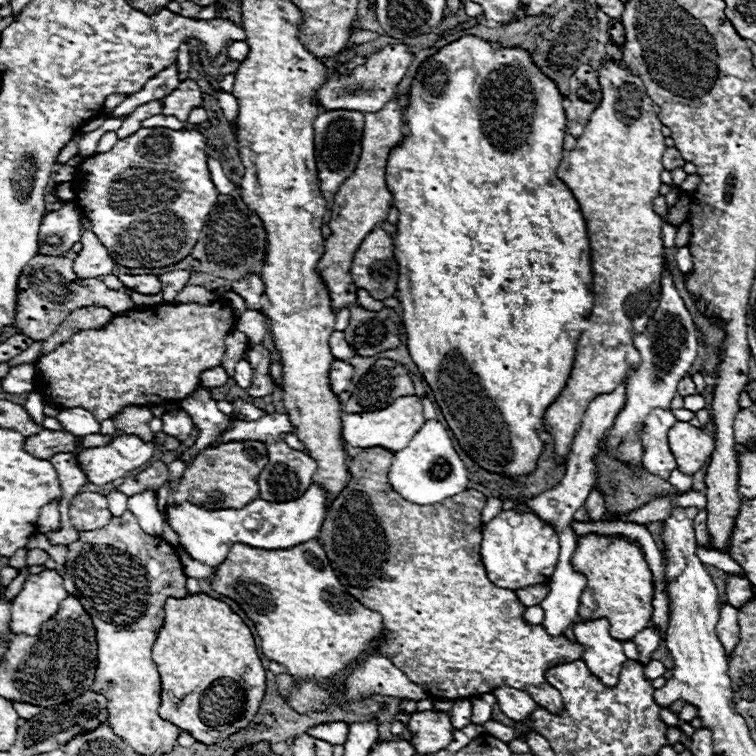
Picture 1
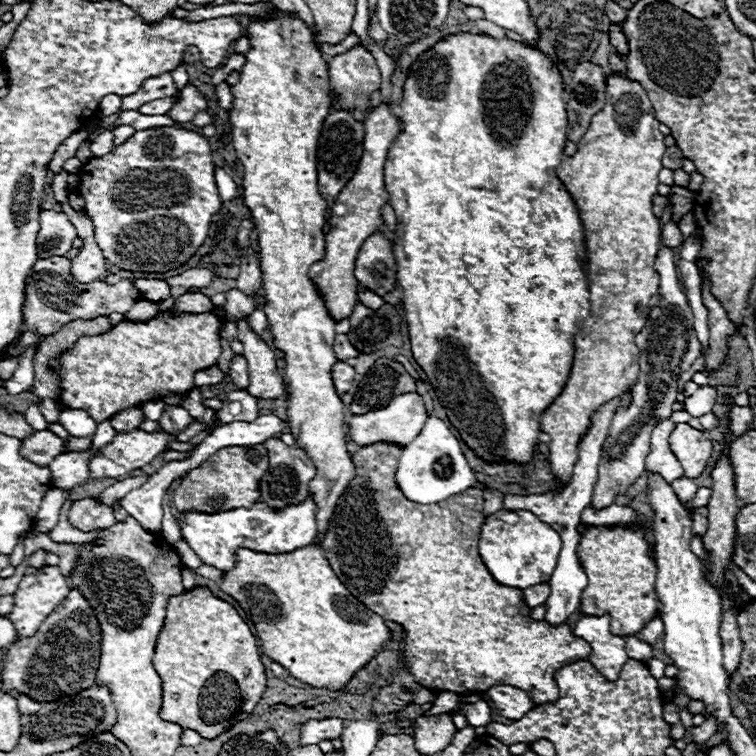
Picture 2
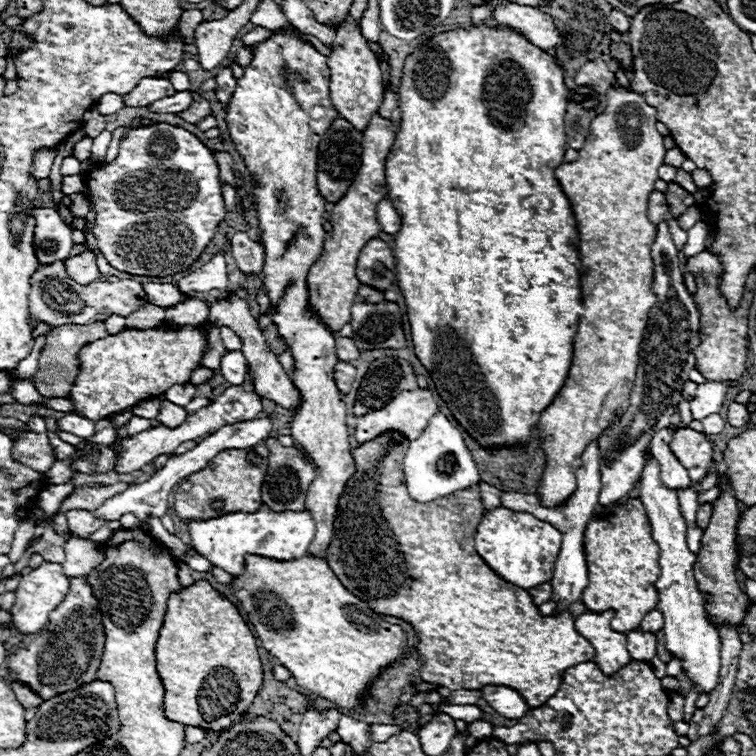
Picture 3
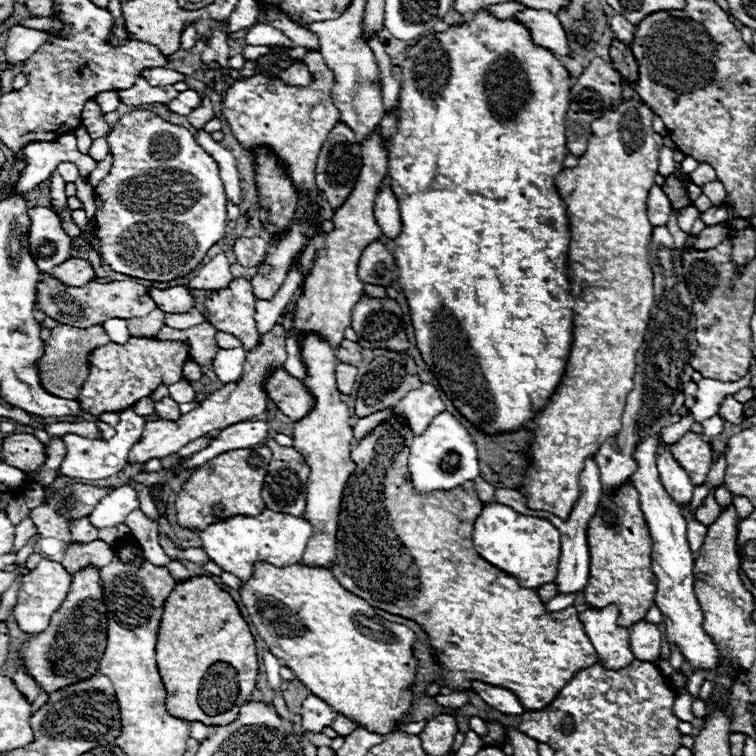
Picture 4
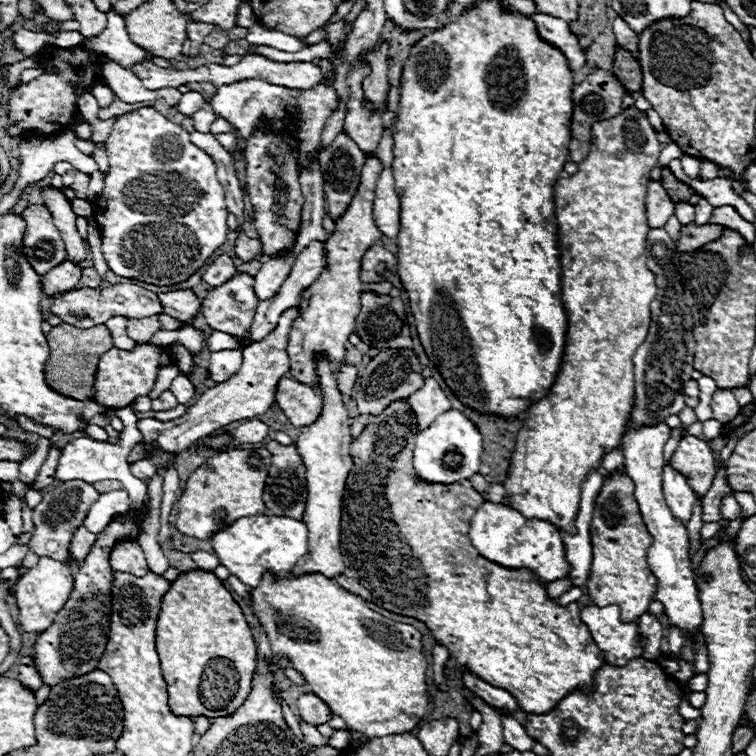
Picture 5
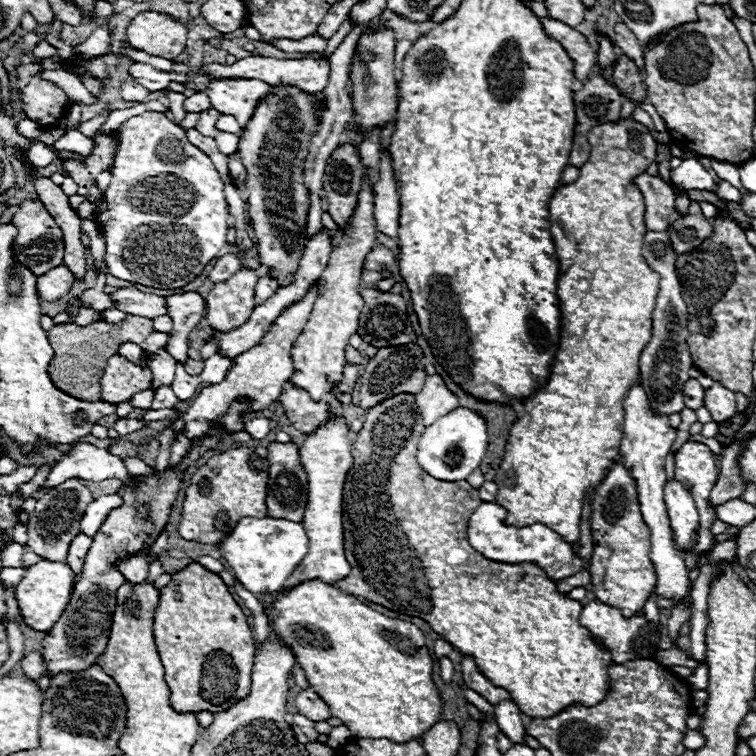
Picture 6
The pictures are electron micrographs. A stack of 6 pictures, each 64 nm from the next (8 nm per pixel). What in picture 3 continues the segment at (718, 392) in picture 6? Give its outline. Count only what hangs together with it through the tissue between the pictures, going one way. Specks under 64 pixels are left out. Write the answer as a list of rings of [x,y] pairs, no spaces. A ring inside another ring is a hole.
[[[730,402],[730,406],[728,406],[728,424],[730,426],[740,428],[740,426],[744,426],[748,422],[748,418],[750,418],[750,414],[748,414],[748,410],[746,410],[744,404]]]

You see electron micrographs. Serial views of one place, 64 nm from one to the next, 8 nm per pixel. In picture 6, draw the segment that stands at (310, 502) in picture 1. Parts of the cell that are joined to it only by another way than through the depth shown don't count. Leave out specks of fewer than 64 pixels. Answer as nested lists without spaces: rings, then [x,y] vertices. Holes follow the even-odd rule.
[[[246,516],[232,528],[232,534],[220,544],[220,550],[242,586],[260,596],[264,592],[276,592],[284,586],[286,578],[308,554],[308,536],[302,524],[290,520]]]

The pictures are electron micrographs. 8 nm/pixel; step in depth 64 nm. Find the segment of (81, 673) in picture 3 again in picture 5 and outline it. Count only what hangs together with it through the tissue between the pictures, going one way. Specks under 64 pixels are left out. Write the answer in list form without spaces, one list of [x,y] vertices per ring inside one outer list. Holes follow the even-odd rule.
[[[132,512],[124,516],[112,518],[106,530],[96,534],[96,542],[82,562],[82,568],[74,574],[74,590],[64,604],[64,610],[56,614],[52,626],[40,634],[34,646],[34,658],[36,668],[40,670],[42,680],[48,686],[56,686],[56,682],[64,678],[76,678],[80,674],[88,674],[96,670],[96,664],[100,656],[104,654],[108,632],[110,632],[110,590],[114,584],[112,568],[110,568],[110,552],[116,548],[116,544],[124,540],[138,540],[138,522],[132,516]]]

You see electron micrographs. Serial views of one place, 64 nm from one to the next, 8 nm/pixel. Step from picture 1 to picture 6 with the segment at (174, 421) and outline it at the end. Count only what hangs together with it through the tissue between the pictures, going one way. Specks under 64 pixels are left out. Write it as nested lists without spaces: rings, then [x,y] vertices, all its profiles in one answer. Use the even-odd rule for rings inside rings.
[[[160,386],[156,390],[154,402],[152,402],[152,410],[162,410],[162,408],[174,408],[174,404],[178,404],[178,398],[172,390],[172,386]]]

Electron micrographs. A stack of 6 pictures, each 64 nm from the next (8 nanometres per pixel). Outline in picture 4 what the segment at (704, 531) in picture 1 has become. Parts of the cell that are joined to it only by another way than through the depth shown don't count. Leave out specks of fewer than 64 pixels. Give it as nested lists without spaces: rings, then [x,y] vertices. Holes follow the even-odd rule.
[[[712,488],[712,490],[708,492],[706,500],[702,502],[702,506],[700,506],[698,512],[696,512],[696,520],[698,520],[700,524],[706,524],[706,526],[714,524],[714,522],[718,520],[718,516],[720,516],[720,506],[718,506],[718,502],[716,502],[716,498],[714,498],[714,490],[716,490],[716,488]]]

